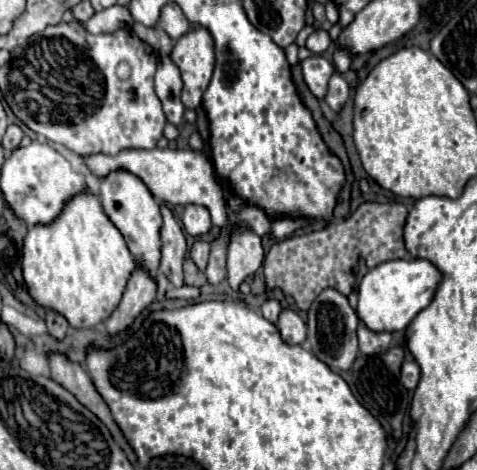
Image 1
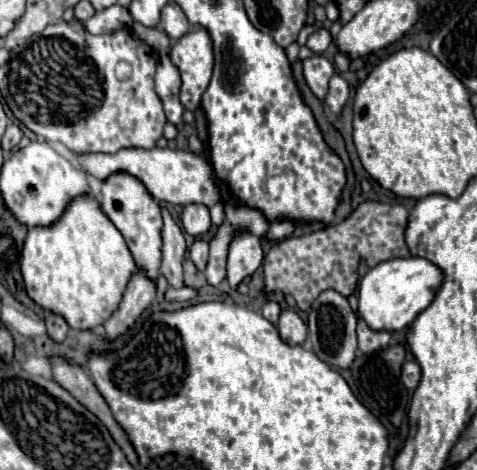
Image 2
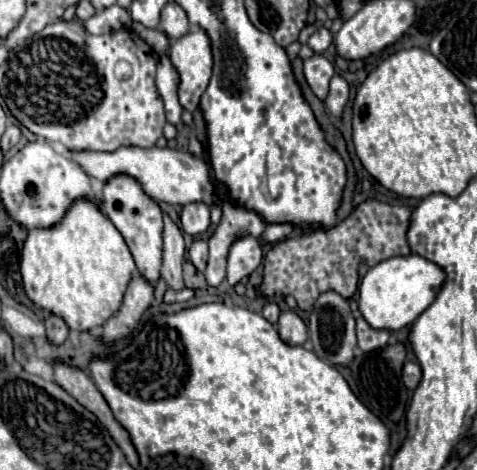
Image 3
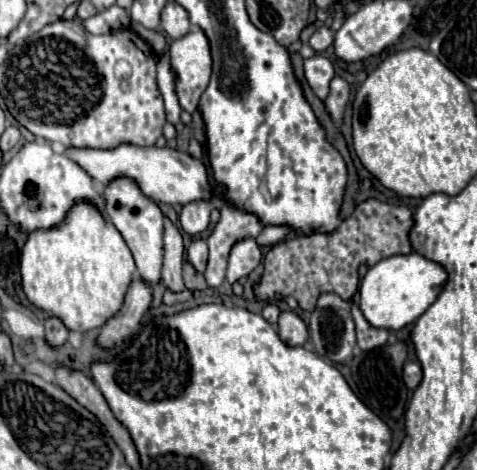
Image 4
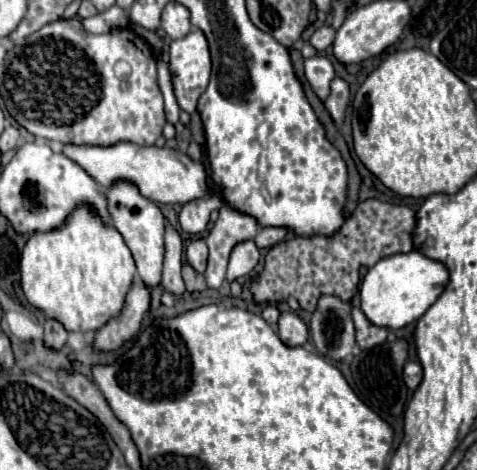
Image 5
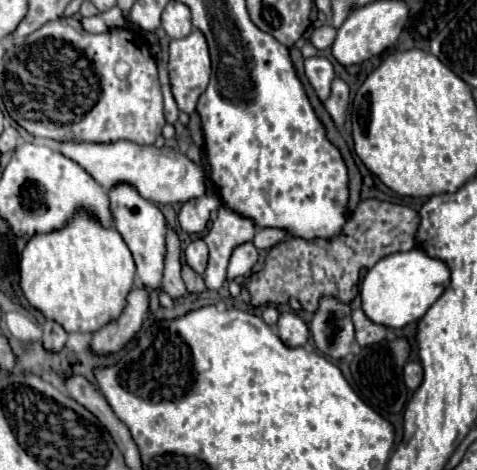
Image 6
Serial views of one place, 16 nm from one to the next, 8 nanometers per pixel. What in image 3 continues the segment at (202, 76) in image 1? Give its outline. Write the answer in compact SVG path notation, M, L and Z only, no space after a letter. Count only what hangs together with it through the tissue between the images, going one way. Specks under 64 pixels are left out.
M194 28L172 42L170 60L180 74L180 104L194 112L212 76L212 44L206 30Z

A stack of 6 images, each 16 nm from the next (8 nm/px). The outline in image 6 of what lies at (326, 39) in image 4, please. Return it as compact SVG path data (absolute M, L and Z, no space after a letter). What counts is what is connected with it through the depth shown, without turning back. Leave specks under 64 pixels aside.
M324 24L324 26L320 26L320 28L314 30L314 34L312 34L312 38L310 38L310 44L312 44L314 48L318 48L318 50L326 50L328 46L332 46L334 36L336 36L336 30L334 30L332 26Z

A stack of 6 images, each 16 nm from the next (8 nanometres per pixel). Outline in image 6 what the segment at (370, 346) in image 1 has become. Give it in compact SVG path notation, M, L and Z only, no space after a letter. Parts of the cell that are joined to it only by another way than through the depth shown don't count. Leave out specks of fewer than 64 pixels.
M360 308L352 310L352 322L354 322L354 328L356 328L356 342L360 344L360 348L380 344L380 340L386 338L386 328L372 324Z

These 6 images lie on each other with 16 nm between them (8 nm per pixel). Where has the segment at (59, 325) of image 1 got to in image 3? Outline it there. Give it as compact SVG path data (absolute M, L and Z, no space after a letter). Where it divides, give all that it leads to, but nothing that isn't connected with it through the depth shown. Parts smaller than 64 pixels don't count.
M46 314L44 324L46 324L46 336L48 336L54 344L62 344L62 342L68 338L70 328L66 326L66 322L64 322L60 316L56 316L56 314Z

